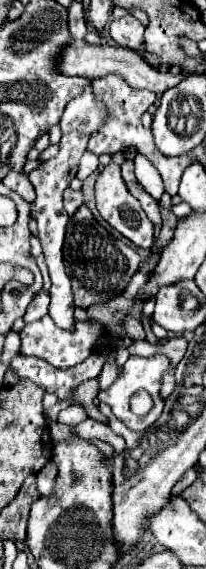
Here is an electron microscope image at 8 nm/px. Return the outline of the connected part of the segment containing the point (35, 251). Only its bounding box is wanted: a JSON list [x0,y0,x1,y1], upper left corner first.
[30,235,48,283]

